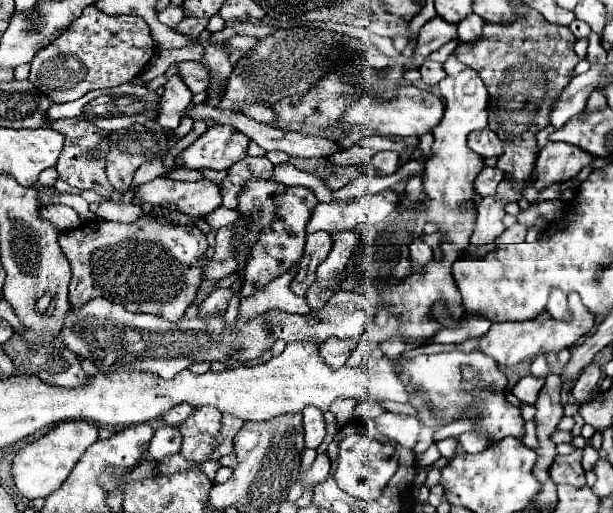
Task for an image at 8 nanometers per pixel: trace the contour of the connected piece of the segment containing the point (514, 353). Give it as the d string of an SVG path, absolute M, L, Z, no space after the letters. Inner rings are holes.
M569 294L569 310L571 310L571 318L569 322L557 322L553 320L547 312L543 312L543 316L537 316L533 320L527 322L497 322L489 328L487 334L467 340L463 344L433 344L433 352L449 352L449 350L461 350L461 352L473 352L473 350L481 350L483 354L495 358L499 368L511 368L521 364L527 358L535 358L539 354L547 354L551 350L561 352L565 348L569 348L571 344L575 344L583 334L587 334L595 320L591 312L585 312L585 308L581 308L581 298L577 294Z

